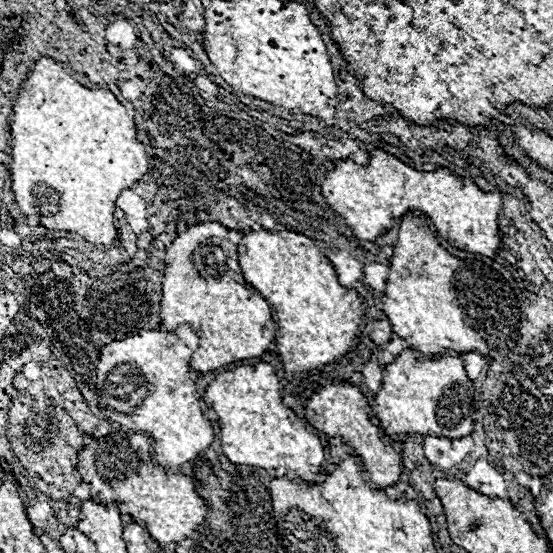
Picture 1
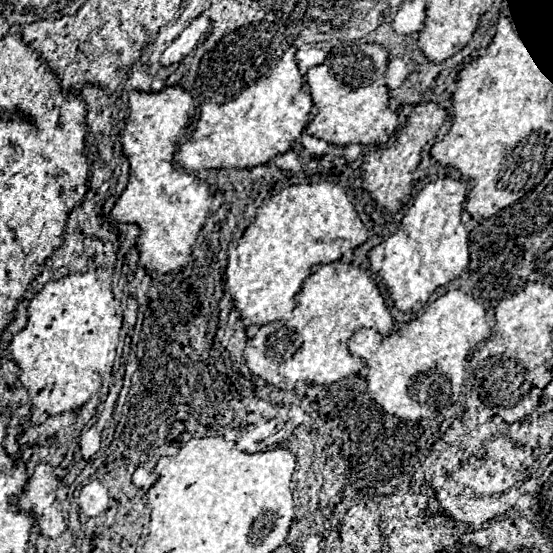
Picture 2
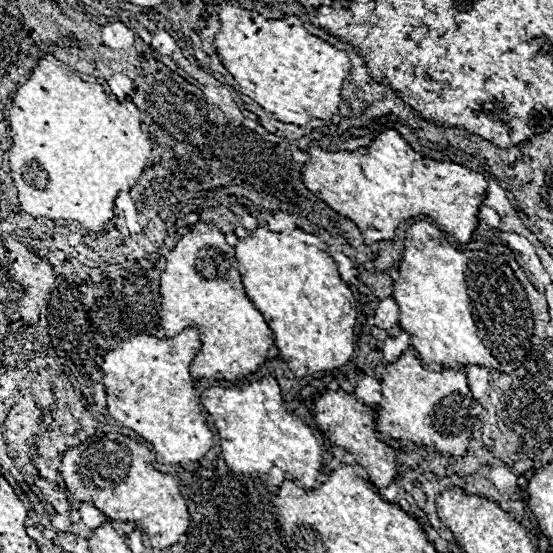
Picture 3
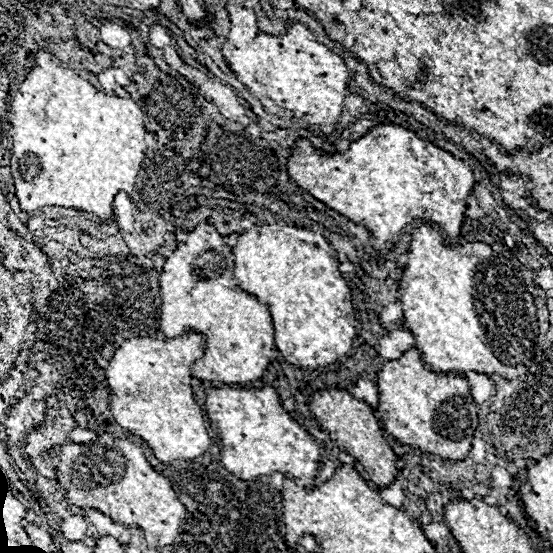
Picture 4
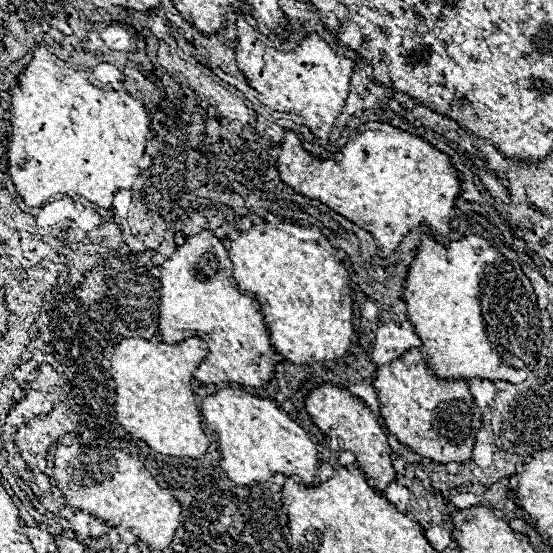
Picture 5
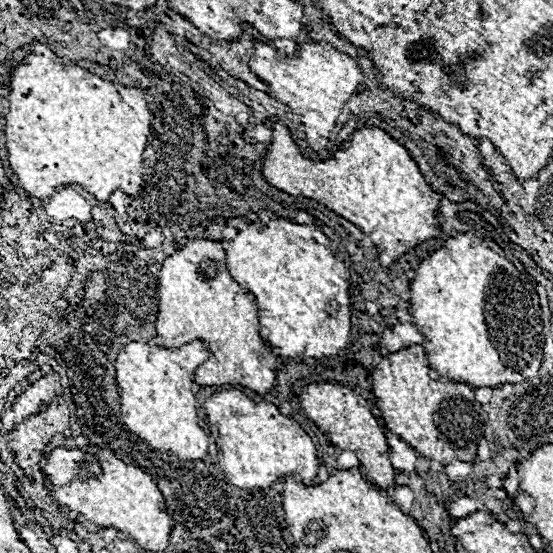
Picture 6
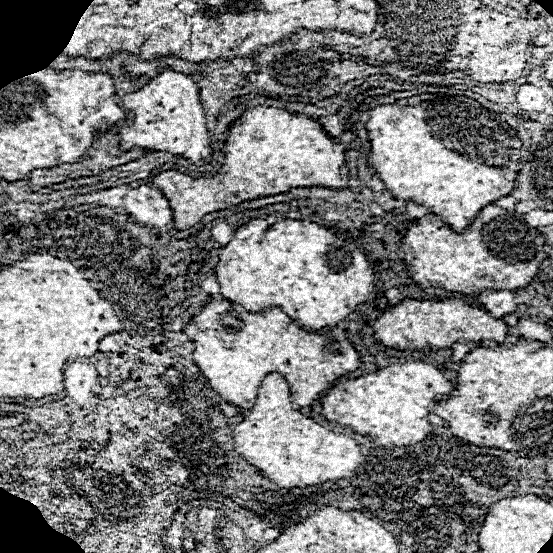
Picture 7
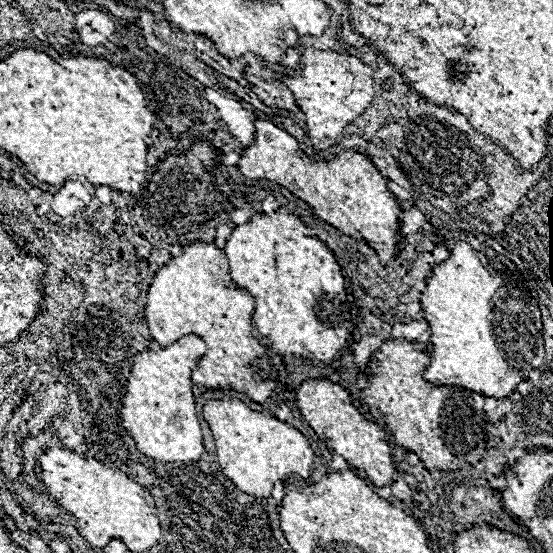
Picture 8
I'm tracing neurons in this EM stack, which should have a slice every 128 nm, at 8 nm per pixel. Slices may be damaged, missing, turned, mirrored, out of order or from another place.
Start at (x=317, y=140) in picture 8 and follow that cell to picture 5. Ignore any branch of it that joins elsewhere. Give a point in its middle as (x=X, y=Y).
(x=313, y=82)

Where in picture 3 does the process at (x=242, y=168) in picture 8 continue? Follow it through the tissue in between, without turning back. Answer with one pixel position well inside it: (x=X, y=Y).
(x=378, y=188)

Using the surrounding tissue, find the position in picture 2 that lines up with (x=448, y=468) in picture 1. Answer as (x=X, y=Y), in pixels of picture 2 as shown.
(x=409, y=56)

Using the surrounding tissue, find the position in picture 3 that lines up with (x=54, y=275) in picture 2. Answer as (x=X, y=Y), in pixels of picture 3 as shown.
(x=344, y=65)

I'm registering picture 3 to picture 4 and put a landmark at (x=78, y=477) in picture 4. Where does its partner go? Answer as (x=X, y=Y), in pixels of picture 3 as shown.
(x=78, y=477)

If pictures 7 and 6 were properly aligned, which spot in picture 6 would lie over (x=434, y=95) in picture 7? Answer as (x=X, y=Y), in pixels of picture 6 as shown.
(x=517, y=272)

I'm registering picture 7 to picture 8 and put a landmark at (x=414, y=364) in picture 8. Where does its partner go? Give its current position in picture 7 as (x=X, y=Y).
(x=434, y=233)

